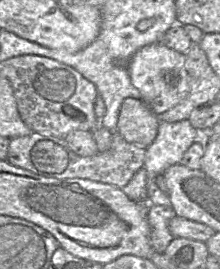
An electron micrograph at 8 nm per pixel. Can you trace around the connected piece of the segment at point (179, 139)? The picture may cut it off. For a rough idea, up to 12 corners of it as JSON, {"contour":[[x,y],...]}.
{"contour":[[188,119],[159,121],[143,167],[157,176],[201,137]]}

